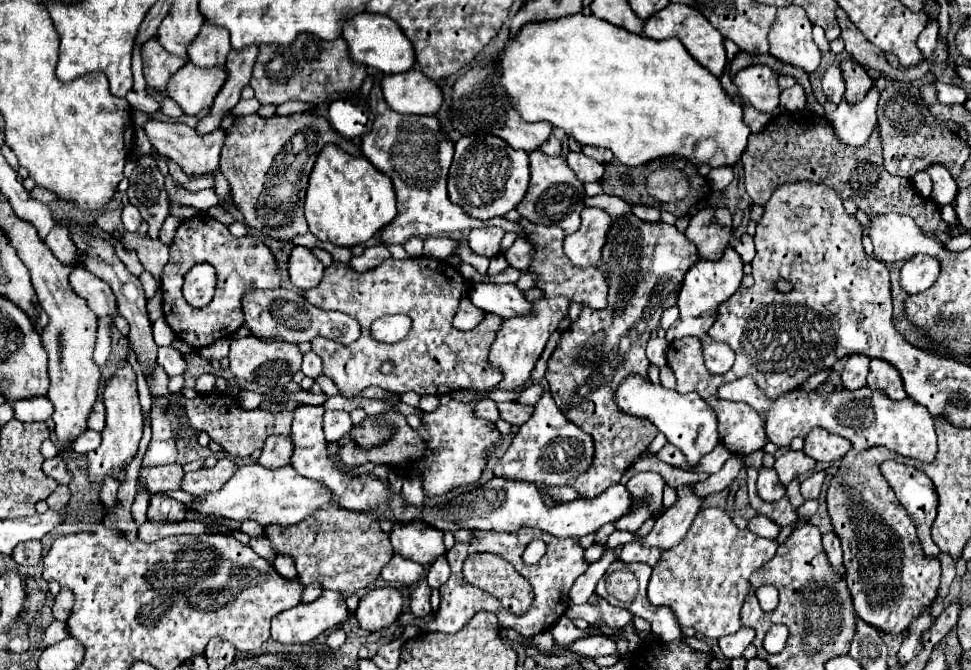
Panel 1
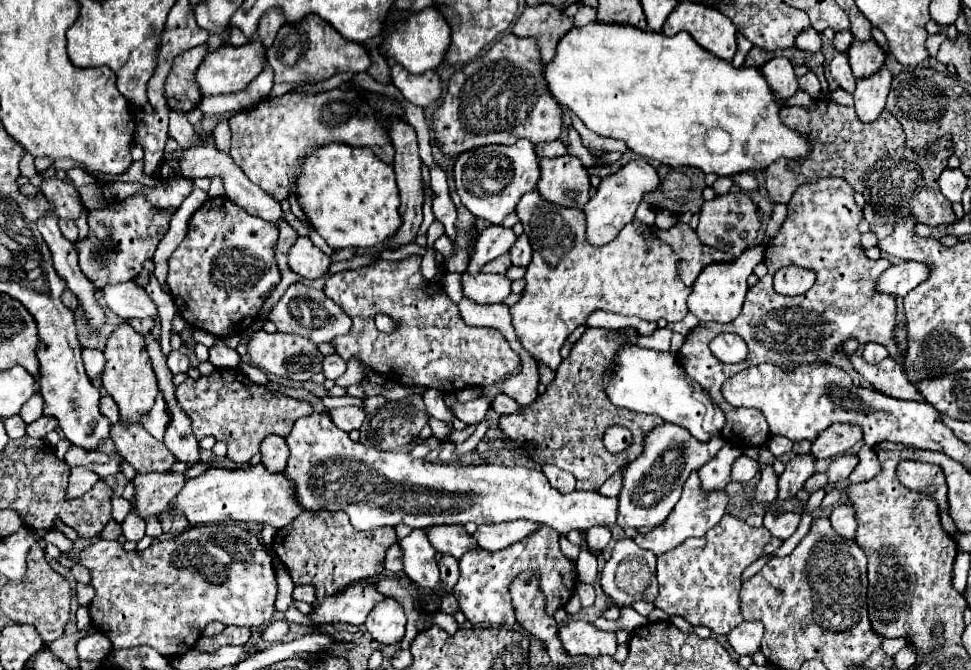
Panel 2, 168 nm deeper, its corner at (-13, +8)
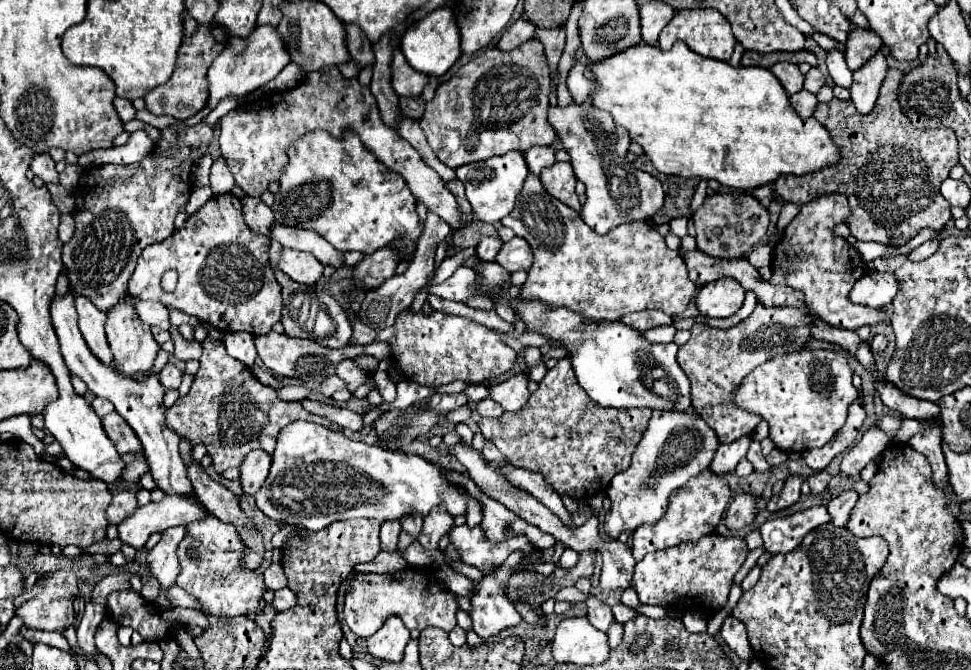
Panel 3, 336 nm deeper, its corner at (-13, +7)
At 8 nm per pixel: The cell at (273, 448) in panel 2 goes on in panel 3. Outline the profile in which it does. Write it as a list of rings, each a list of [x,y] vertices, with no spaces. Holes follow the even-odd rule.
[[[251,450],[241,464],[241,486],[245,494],[255,494],[269,476],[271,456],[265,450]]]

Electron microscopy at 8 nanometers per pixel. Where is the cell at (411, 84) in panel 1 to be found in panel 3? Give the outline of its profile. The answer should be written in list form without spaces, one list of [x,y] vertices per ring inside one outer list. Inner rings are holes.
[[[395,50],[393,52],[393,64],[391,64],[391,72],[393,72],[393,90],[399,94],[399,96],[421,96],[421,92],[425,90],[425,86],[429,84],[429,76],[413,70],[403,52],[401,50]]]

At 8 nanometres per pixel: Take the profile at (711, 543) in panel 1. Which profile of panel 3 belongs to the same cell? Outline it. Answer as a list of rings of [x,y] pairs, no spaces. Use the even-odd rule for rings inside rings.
[[[707,534],[695,542],[681,542],[679,546],[647,554],[635,566],[635,592],[641,604],[665,606],[677,612],[699,612],[711,618],[713,612],[725,608],[733,576],[749,554],[741,536]]]

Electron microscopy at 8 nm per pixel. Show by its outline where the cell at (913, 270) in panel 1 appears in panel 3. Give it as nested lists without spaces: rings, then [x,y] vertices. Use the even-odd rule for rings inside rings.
[[[871,272],[861,278],[849,292],[851,302],[865,304],[871,308],[883,308],[893,302],[899,290],[897,276],[893,272]]]

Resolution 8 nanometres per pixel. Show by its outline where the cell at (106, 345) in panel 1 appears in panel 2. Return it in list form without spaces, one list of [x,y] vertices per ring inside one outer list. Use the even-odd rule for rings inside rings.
[[[83,348],[82,359],[85,371],[90,379],[93,379],[103,372],[105,357],[103,352],[97,349]]]

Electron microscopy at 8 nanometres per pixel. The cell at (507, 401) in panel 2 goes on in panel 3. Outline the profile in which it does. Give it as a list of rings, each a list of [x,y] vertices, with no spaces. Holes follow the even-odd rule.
[[[485,398],[485,400],[481,400],[479,404],[477,404],[477,412],[481,414],[481,416],[489,416],[489,418],[499,418],[501,414],[503,414],[503,408],[495,402],[495,400],[491,400],[491,398]]]

